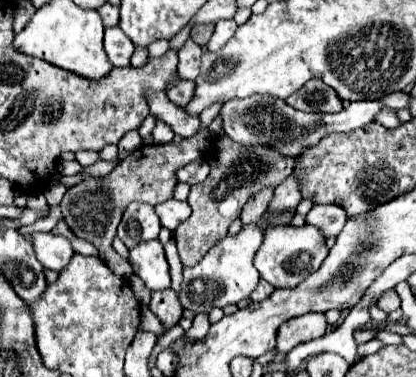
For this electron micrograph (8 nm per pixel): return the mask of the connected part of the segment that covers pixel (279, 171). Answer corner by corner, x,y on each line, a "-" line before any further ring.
226,135
212,139
202,159
206,159
210,165
210,175
206,181
192,187
188,197
192,215
174,231
174,241
186,267
194,267
210,251
210,245
214,245
214,241
226,237
228,225
240,217
242,205
254,193
266,187
278,187
294,171
294,157
282,157
282,153
274,153
274,149
264,149
262,145
238,145

